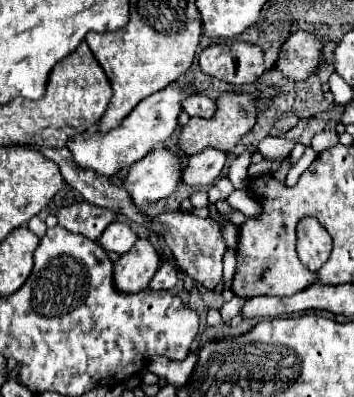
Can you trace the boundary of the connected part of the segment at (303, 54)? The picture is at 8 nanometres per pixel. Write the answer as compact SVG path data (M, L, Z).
M295 31L279 51L277 69L293 81L309 79L319 65L323 43L309 31Z

